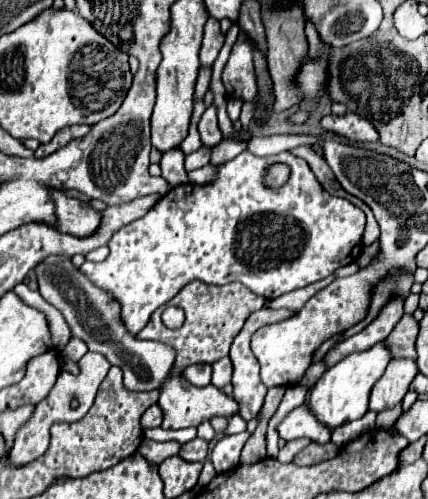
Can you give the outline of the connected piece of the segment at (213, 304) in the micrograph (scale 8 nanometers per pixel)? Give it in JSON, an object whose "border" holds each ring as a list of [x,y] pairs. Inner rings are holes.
{"border":[[[233,282],[227,286],[209,286],[209,284],[187,284],[167,306],[159,306],[153,316],[149,318],[147,326],[137,334],[137,338],[145,340],[159,340],[163,344],[169,344],[177,352],[177,362],[175,362],[175,372],[181,372],[183,368],[191,364],[213,364],[215,360],[223,358],[229,354],[233,338],[239,334],[243,328],[247,316],[255,310],[261,310],[265,306],[265,298],[253,294],[249,288]],[[167,306],[181,306],[185,310],[185,324],[179,330],[169,330],[161,322],[161,312]]]}

